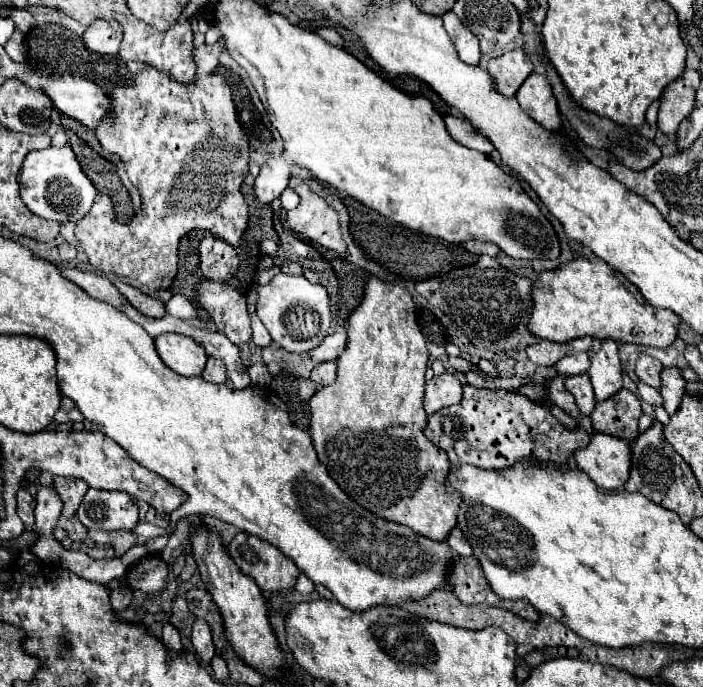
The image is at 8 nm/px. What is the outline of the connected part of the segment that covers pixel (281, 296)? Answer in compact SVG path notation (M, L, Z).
M276 274L266 286L256 284L256 314L270 332L272 340L288 352L304 354L318 346L330 328L330 300L322 284L312 284L304 276Z

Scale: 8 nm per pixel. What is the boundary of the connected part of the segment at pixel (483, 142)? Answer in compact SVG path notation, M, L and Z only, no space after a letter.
M448 114L444 120L446 120L446 128L448 128L450 136L456 138L456 142L460 142L462 146L474 148L474 150L484 152L484 154L490 154L494 150L492 142L488 142L488 138L482 138L482 134L466 118Z

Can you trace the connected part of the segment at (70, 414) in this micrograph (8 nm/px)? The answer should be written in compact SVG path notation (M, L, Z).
M62 398L62 404L60 404L60 410L56 412L54 416L56 422L82 422L84 416L80 412L76 412L76 404L70 400L70 398Z

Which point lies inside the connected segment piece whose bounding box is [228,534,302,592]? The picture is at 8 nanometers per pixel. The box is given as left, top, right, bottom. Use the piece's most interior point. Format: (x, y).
(272, 571)

